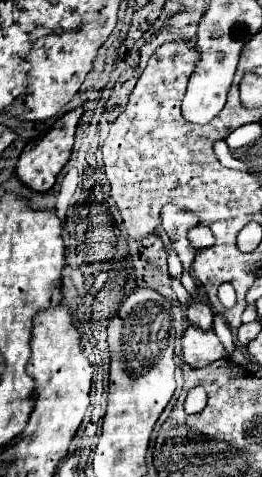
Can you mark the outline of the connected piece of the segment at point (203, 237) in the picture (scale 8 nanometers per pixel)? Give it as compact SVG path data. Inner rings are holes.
M201 224L195 226L195 228L189 232L189 240L191 240L191 244L193 244L195 250L207 248L207 246L213 246L213 244L215 244L215 238L213 238L211 230L209 230L207 226L201 226Z

